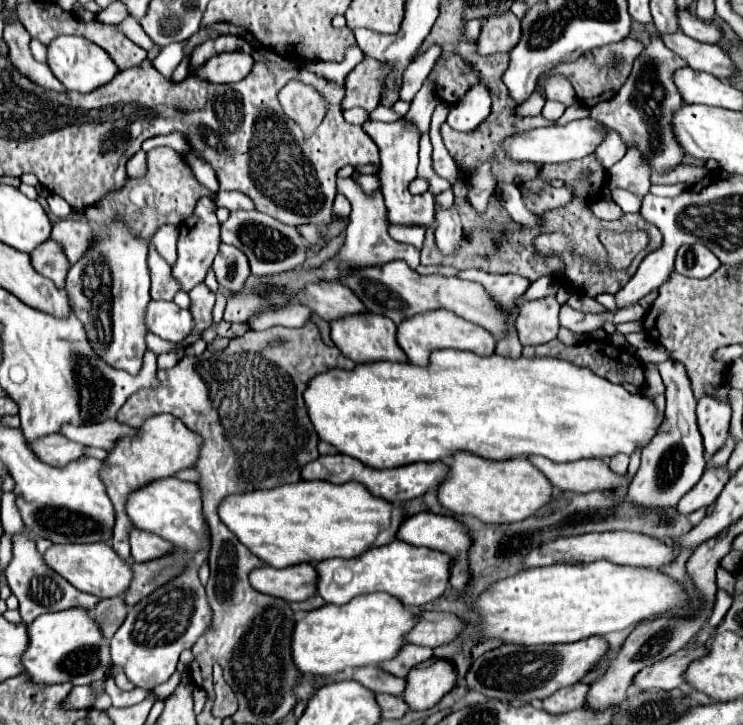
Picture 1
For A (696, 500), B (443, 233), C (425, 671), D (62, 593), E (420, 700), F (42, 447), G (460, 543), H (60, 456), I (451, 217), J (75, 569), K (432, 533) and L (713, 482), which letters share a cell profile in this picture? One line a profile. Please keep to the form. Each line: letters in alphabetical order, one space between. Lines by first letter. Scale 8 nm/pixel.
A L
B I
C E
D
F H
G K
J

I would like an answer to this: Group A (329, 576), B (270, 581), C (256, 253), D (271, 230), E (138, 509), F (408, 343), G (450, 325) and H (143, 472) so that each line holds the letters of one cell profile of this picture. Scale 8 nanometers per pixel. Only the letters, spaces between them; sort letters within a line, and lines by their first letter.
A
B
C D
E
F G
H

